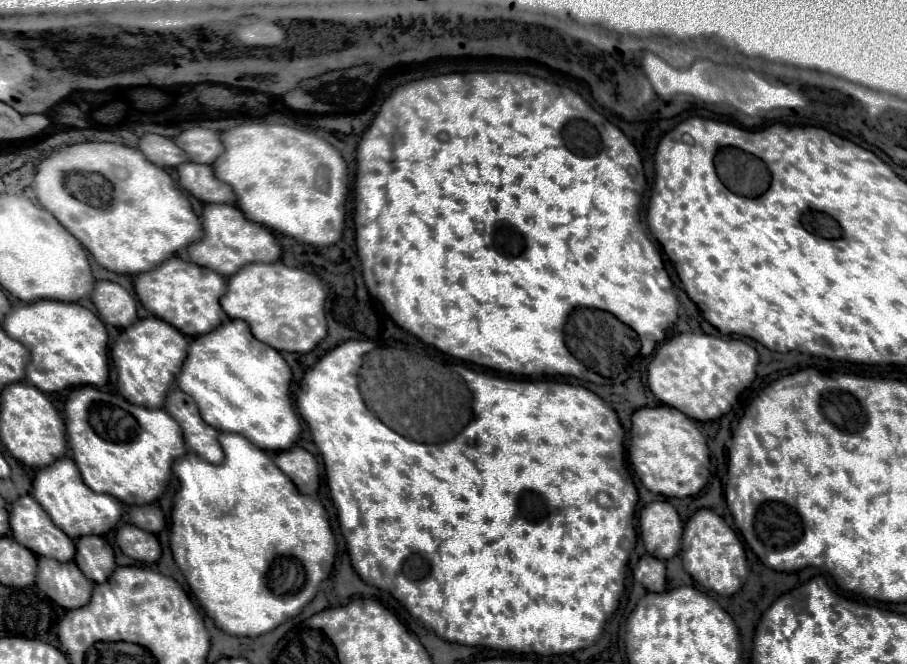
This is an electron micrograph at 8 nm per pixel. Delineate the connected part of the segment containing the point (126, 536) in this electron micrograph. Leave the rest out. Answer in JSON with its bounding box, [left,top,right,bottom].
[116,523,160,563]

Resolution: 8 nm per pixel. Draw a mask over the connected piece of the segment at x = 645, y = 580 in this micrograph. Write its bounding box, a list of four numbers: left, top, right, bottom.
[634,555,666,591]

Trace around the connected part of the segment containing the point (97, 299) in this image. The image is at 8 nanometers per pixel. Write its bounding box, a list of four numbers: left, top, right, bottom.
[92,281,138,329]

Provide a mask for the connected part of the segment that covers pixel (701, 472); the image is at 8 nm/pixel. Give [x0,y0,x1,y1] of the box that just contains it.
[628,405,710,497]

